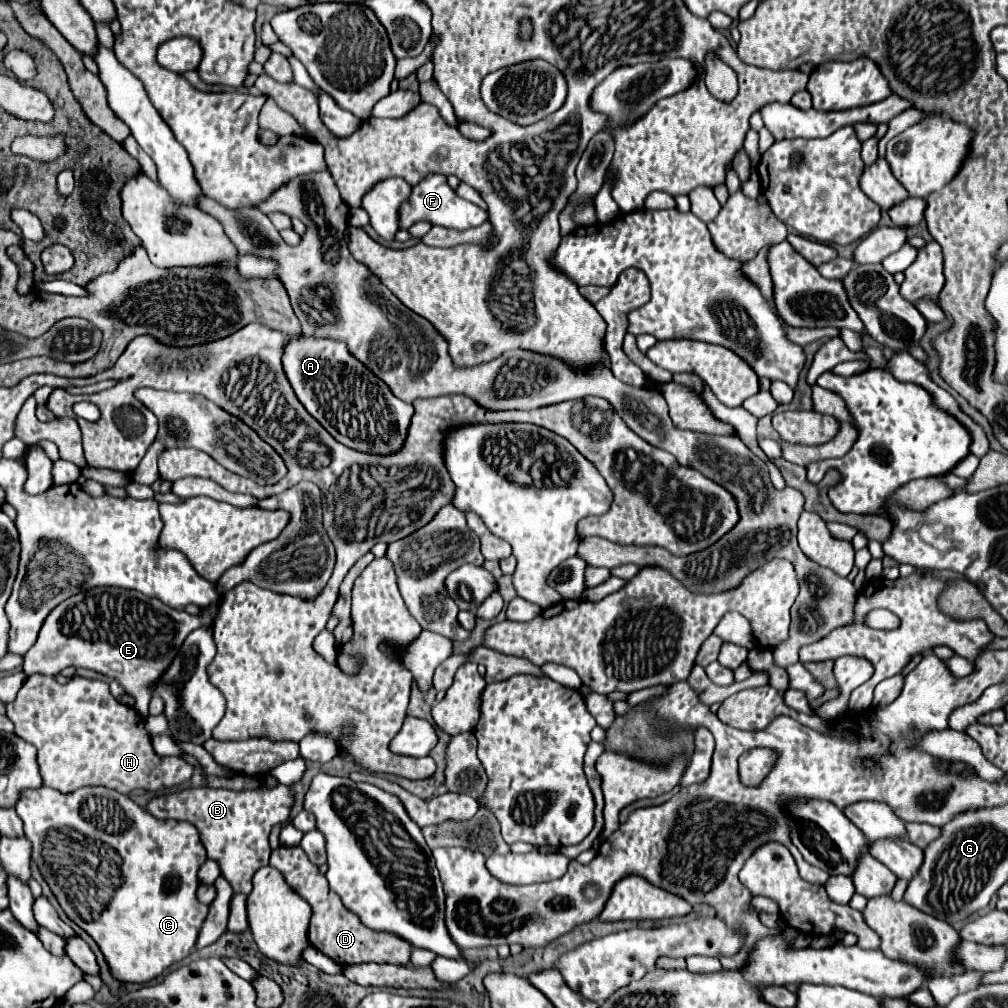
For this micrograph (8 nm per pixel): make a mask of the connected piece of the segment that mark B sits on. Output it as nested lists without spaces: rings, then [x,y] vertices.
[[[278,784],[274,788],[254,788],[254,790],[226,790],[226,788],[186,788],[168,794],[154,796],[144,808],[148,814],[160,820],[184,820],[196,826],[200,840],[206,848],[208,860],[218,862],[220,876],[230,882],[234,892],[250,894],[252,876],[258,868],[268,864],[270,844],[268,836],[274,824],[288,824],[290,810],[294,806],[292,786]]]

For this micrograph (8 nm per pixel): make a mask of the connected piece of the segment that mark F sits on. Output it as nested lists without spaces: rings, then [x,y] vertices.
[[[428,174],[420,184],[416,184],[412,188],[408,202],[404,202],[404,206],[400,206],[400,212],[402,212],[402,218],[398,218],[398,222],[400,222],[402,230],[408,230],[416,222],[430,222],[432,226],[448,226],[452,230],[468,230],[468,228],[480,226],[488,218],[488,214],[482,208],[460,198],[448,186],[448,180],[444,174]]]

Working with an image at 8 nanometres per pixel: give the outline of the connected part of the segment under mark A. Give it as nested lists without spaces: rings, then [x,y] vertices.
[[[298,334],[296,338],[290,338],[284,346],[282,366],[296,398],[310,412],[310,416],[314,416],[340,444],[368,454],[392,454],[402,448],[414,408],[408,402],[396,398],[392,390],[376,374],[372,374],[372,370],[368,370],[360,360],[350,354],[344,342]]]

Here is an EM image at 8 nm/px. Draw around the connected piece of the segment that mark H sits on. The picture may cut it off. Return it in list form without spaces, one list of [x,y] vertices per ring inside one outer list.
[[[36,674],[24,682],[18,698],[6,704],[6,714],[14,724],[14,732],[38,750],[42,786],[60,790],[62,794],[74,792],[84,786],[108,786],[110,790],[120,790],[120,794],[128,794],[136,788],[156,792],[186,782],[194,772],[194,766],[184,758],[160,758],[152,748],[144,720],[134,708],[116,702],[104,682],[72,676],[70,682],[58,684],[52,676]]]

